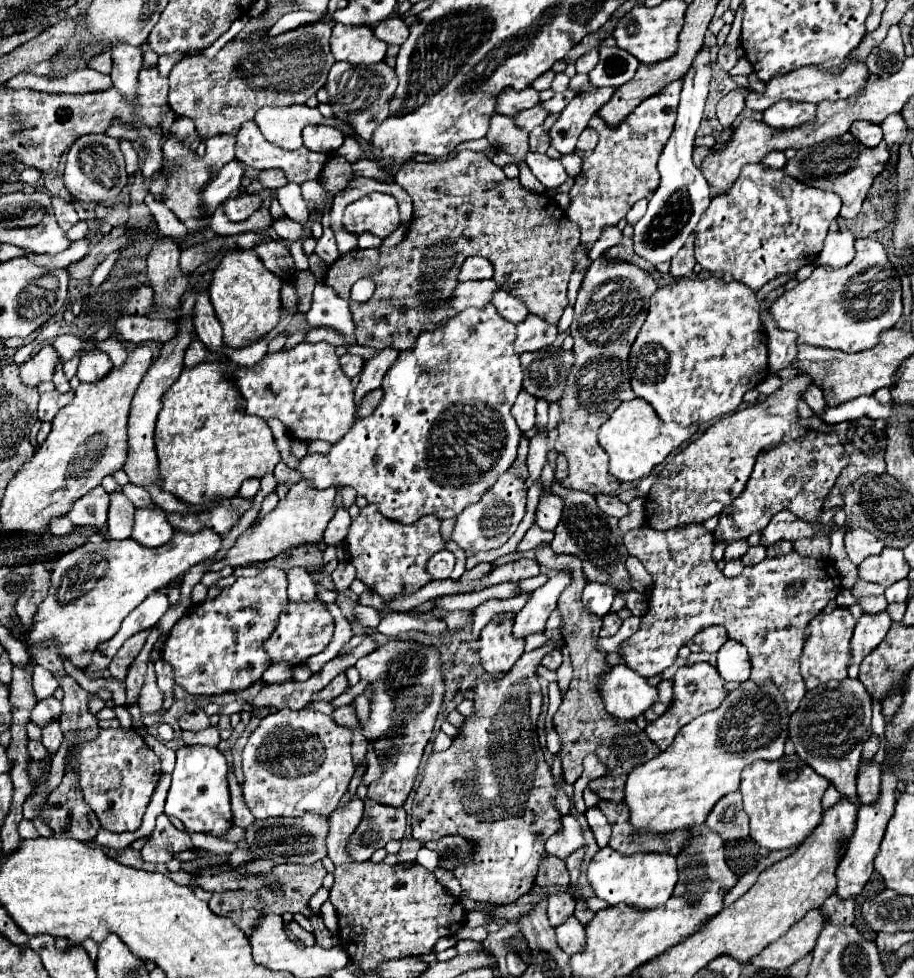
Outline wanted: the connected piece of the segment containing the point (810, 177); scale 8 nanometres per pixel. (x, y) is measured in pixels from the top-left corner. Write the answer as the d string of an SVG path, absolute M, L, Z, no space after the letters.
M844 133L838 139L830 139L826 143L800 149L796 157L786 163L784 171L806 185L838 193L842 197L840 217L852 219L858 215L874 177L884 169L886 161L888 161L888 145L884 139L880 141L878 147L864 147L862 143L858 143L858 139L854 139L852 133Z

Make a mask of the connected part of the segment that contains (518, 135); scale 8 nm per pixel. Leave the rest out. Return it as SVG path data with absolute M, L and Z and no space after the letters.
M496 113L490 119L492 119L490 129L486 133L486 139L490 141L490 145L516 157L522 163L524 155L528 153L528 133L518 129L514 125L512 117L504 117L504 115Z

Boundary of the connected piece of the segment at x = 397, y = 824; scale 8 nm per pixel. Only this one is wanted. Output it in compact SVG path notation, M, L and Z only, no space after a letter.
M368 799L366 805L364 805L364 817L362 817L360 825L348 837L346 851L348 851L350 859L354 859L354 861L368 861L372 857L372 853L376 849L384 847L390 839L402 839L404 829L406 829L406 811L402 807L394 809L394 807L386 807L386 805L380 805L380 803L372 803Z

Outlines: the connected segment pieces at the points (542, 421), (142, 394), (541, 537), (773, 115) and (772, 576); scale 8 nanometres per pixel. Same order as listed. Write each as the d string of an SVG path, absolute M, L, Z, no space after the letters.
M538 399L536 403L536 427L544 427L548 421L548 401L544 399Z
M190 313L186 317L180 319L180 331L174 337L174 341L164 343L160 349L158 359L148 367L144 379L140 381L134 399L132 399L132 407L130 407L130 419L128 419L128 457L124 463L124 471L130 477L130 483L144 487L146 491L150 491L150 499L162 507L166 513L200 513L206 509L216 507L220 501L224 501L222 497L214 497L212 501L206 501L202 505L186 505L184 501L180 501L178 497L174 497L172 493L162 491L162 483L158 481L160 473L158 473L158 457L156 457L156 447L154 447L154 425L156 425L156 417L162 409L162 395L170 389L170 385L174 383L174 379L178 379L180 371L182 371L182 359L184 359L184 351L190 345L190 333L192 333L192 319Z
M536 523L526 531L526 535L524 535L524 539L518 543L518 547L516 547L516 553L520 553L520 555L526 555L528 551L532 551L532 549L536 549L536 547L540 547L542 543L550 543L550 539L554 537L554 533L552 531L542 531Z
M778 101L762 113L762 121L774 129L796 129L812 123L816 117L816 105L798 101Z
M700 523L680 525L670 531L654 531L652 527L646 527L628 531L624 535L624 547L630 555L642 561L646 571L652 575L654 587L648 599L648 611L640 619L640 629L620 645L618 653L626 667L648 679L668 669L676 661L678 649L686 645L686 641L694 639L694 635L698 635L702 629L710 625L724 625L728 629L728 637L748 649L752 665L750 679L754 683L772 681L784 695L788 713L792 713L806 693L804 679L798 667L798 659L804 646L804 627L826 607L830 599L840 593L840 577L830 563L812 557L800 557L796 551L790 551L782 557L766 557L756 565L744 567L738 577L728 579L712 559L714 545L713 534L708 533Z

